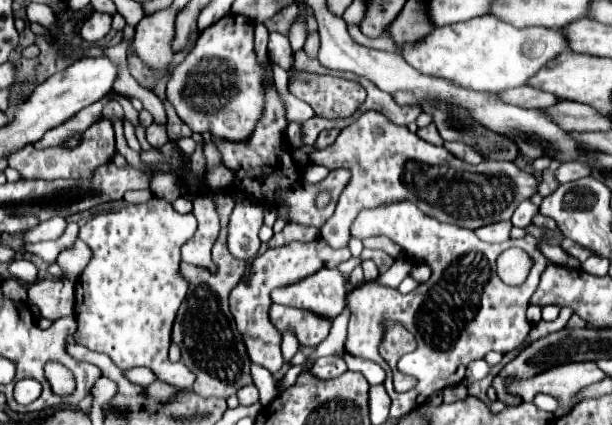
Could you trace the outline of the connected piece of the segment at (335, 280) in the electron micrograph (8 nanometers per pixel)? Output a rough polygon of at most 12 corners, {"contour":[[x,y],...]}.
{"contour":[[337,269],[273,289],[273,303],[335,319],[345,307]]}

